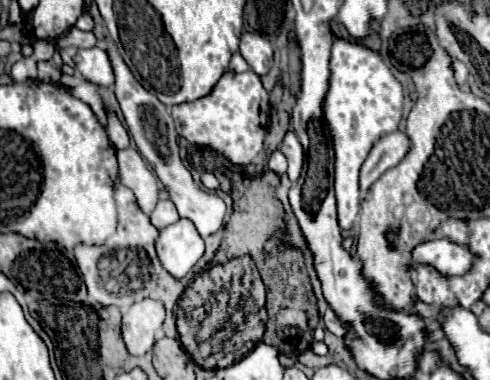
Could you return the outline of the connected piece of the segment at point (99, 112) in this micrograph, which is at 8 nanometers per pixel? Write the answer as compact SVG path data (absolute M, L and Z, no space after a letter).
M62 75L60 85L64 85L74 97L82 99L84 103L88 103L88 105L92 107L92 111L96 113L96 117L100 117L100 123L106 125L104 103L102 103L102 97L100 97L100 91L98 91L96 85L86 83L86 81L82 81L80 77L76 77L76 75Z

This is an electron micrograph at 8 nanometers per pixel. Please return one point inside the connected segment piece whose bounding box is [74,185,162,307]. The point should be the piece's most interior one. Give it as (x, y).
(125, 267)

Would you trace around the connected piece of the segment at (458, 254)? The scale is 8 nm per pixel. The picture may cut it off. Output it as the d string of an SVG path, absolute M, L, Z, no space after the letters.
M446 239L422 243L412 251L412 265L428 263L444 275L464 275L470 269L470 251L464 245L448 243Z

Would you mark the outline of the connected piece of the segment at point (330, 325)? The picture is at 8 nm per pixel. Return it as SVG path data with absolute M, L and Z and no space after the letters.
M328 309L328 311L326 311L324 321L326 321L326 329L328 329L328 331L332 331L336 337L344 339L344 335L346 335L348 327L346 327L346 325L340 321L340 317L338 317L338 315L336 315L332 309Z

